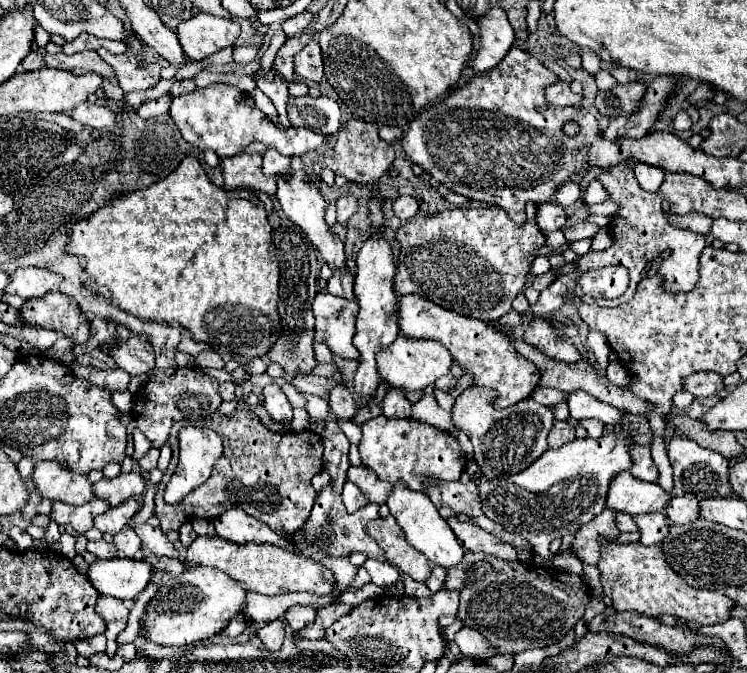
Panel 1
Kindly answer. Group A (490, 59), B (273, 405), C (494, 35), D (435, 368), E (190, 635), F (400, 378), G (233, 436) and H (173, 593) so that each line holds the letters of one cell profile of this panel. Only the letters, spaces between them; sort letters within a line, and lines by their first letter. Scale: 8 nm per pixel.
A C
B
D F
E H
G

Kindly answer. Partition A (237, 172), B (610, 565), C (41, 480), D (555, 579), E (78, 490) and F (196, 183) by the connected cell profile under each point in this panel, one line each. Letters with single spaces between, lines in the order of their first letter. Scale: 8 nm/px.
A
B
C E
D
F

